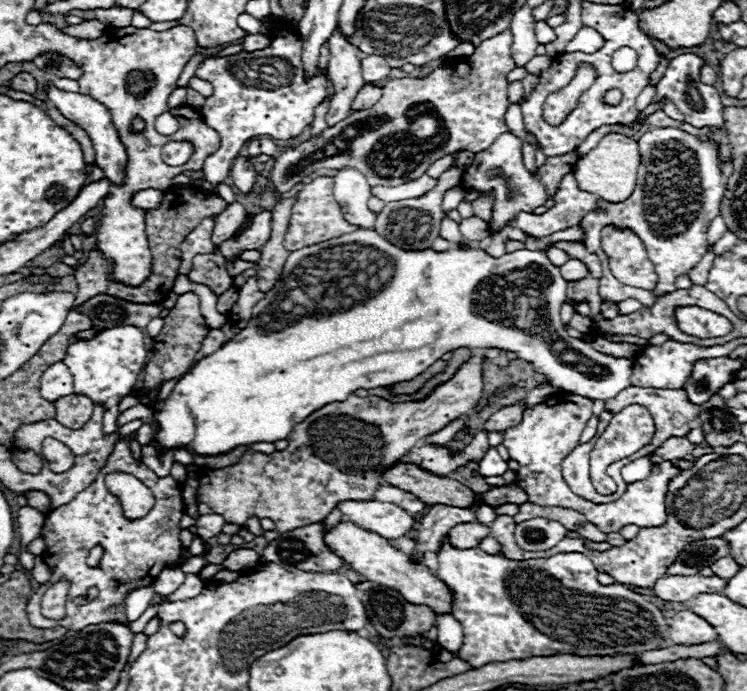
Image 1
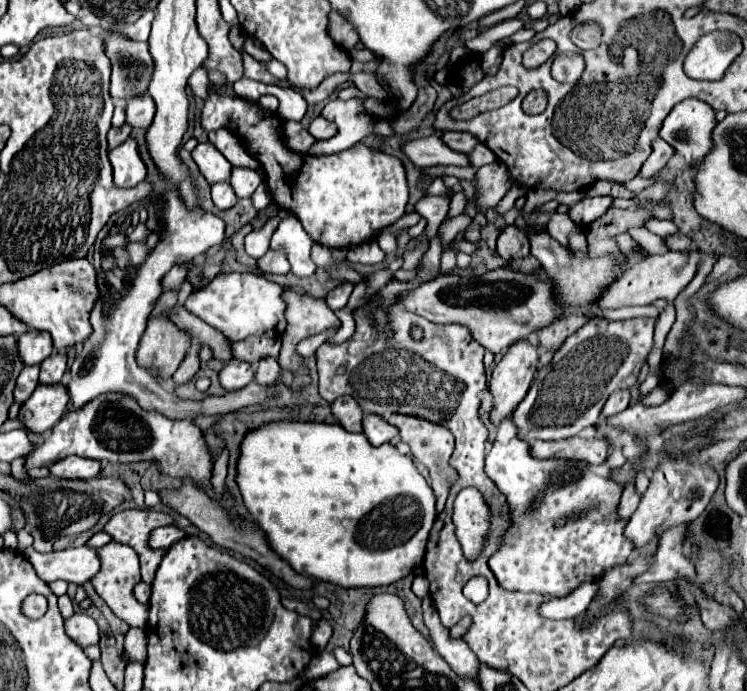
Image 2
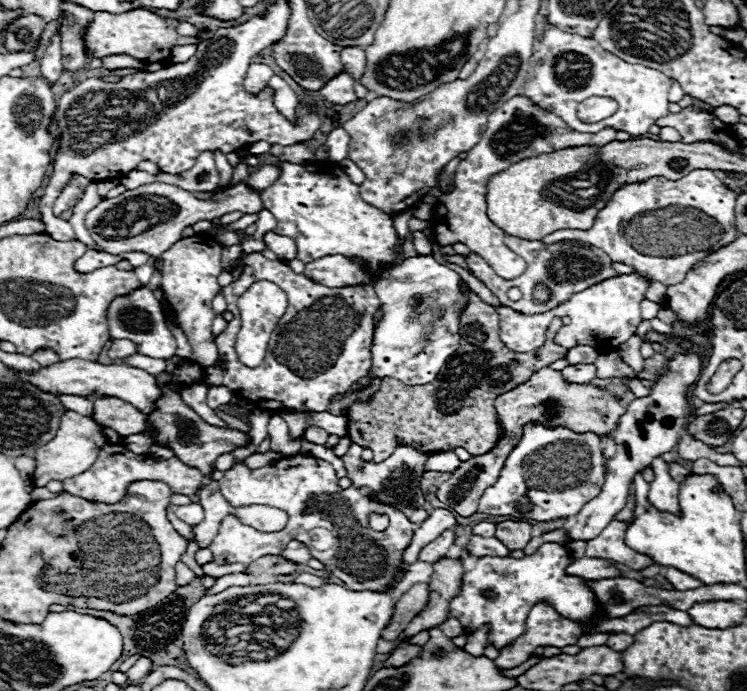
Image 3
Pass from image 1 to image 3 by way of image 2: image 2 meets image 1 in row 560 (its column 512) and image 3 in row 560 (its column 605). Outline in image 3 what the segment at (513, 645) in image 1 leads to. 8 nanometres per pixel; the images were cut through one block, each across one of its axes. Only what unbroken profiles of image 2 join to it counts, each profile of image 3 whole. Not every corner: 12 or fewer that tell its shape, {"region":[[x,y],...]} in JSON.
{"region":[[542,544],[524,558],[482,556],[462,576],[450,616],[506,648],[528,612],[570,620],[600,610],[572,556]]}

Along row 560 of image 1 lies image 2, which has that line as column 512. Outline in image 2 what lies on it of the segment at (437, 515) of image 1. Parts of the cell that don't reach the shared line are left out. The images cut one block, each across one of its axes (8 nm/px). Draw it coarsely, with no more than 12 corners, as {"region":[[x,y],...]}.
{"region":[[596,316],[538,368],[512,420],[526,440],[596,424],[636,384],[654,318]]}

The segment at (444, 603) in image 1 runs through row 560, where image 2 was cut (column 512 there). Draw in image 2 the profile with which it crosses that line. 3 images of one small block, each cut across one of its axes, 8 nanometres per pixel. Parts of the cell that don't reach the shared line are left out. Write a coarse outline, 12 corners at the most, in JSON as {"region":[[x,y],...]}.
{"region":[[518,340],[490,378],[490,422],[498,426],[524,400],[538,348]]}

